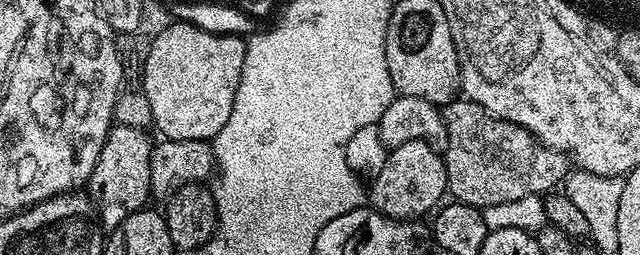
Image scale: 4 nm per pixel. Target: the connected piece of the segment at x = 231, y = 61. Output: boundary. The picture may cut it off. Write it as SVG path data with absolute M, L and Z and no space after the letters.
M177 20L172 24L151 39L152 47L144 65L144 91L146 100L150 100L152 126L160 129L170 142L208 142L230 120L248 44L238 35L211 34Z

